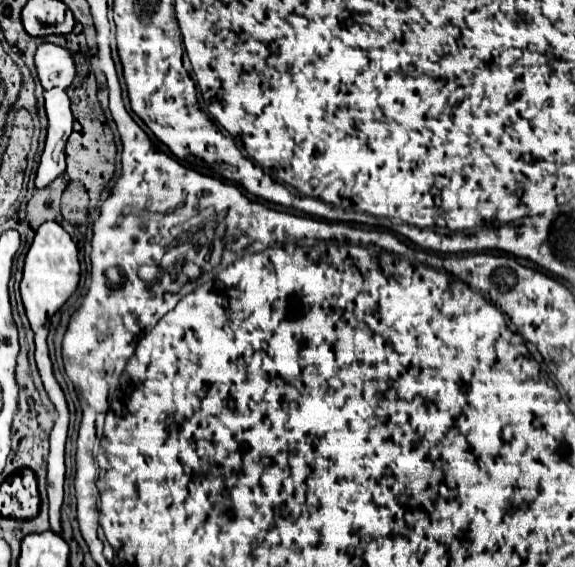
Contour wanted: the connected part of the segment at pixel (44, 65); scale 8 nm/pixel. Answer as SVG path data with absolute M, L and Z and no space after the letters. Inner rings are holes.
M41 44L35 52L35 68L45 90L67 88L75 78L75 62L67 48L55 44Z

